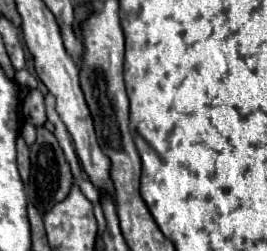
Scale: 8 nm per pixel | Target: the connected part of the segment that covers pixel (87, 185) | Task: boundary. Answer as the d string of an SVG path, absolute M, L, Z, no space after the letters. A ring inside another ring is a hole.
M83 179L83 181L79 183L79 189L81 189L81 193L83 193L89 201L93 201L95 205L99 205L99 201L101 201L101 199L99 199L99 193L97 193L97 189L93 187L93 183L91 183L89 179Z

